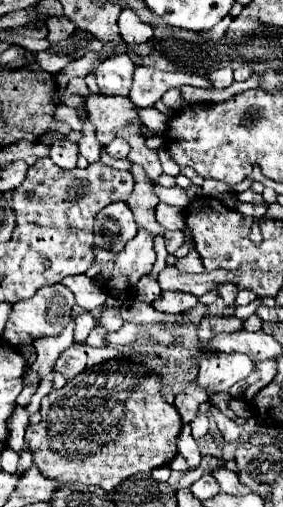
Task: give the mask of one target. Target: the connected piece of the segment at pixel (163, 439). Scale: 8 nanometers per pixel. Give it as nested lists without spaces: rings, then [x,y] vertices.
[[[131,355],[129,359],[125,361],[109,361],[109,363],[103,363],[103,365],[95,365],[93,369],[87,369],[83,373],[79,373],[77,377],[69,379],[65,383],[65,387],[57,389],[57,391],[51,391],[49,395],[43,397],[41,401],[41,415],[43,415],[43,421],[39,425],[31,425],[27,427],[27,433],[25,433],[25,439],[31,443],[31,451],[33,451],[33,463],[37,465],[37,469],[49,477],[49,479],[55,479],[59,483],[83,483],[83,485],[97,485],[105,491],[113,491],[121,481],[133,477],[133,475],[139,475],[139,473],[145,473],[149,475],[149,471],[153,471],[155,467],[161,467],[161,465],[169,465],[175,455],[177,455],[177,437],[181,433],[181,417],[177,413],[177,409],[173,405],[169,405],[163,395],[161,395],[161,377],[159,377],[159,367],[161,365],[149,365],[147,361],[139,361],[137,363],[137,355]]]

